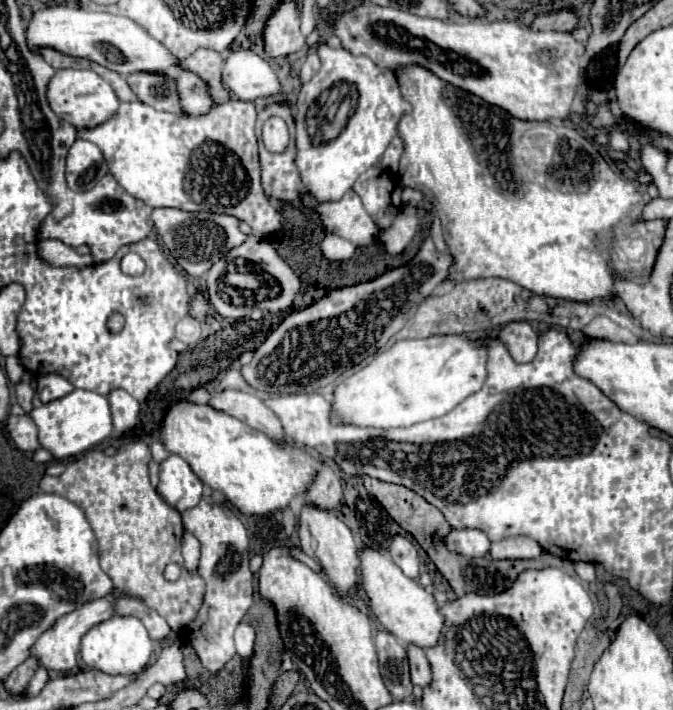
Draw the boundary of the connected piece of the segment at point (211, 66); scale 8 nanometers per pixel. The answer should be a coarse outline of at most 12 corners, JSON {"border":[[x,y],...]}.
{"border":[[200,48],[184,60],[198,72],[216,102],[228,100],[220,82],[222,56]]}

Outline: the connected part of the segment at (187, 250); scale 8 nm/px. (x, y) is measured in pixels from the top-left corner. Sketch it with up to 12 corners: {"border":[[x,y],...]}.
{"border":[[154,208],[174,260],[202,276],[246,240],[226,214]]}

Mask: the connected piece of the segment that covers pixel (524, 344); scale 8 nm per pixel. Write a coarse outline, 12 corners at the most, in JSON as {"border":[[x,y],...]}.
{"border":[[528,322],[506,324],[498,338],[516,362],[536,356],[536,332]]}

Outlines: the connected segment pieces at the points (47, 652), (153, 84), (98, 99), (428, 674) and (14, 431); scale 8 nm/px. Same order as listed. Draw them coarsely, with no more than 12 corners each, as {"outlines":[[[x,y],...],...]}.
{"outlines":[[[108,598],[60,616],[32,646],[46,670],[76,666],[84,634],[114,616]],[[138,72],[126,82],[156,110],[184,114],[174,80]],[[58,70],[54,114],[78,130],[116,116],[120,100],[90,70]],[[408,646],[413,684],[426,688],[432,668],[422,648]],[[28,414],[8,418],[8,436],[22,452],[40,448]]]}

